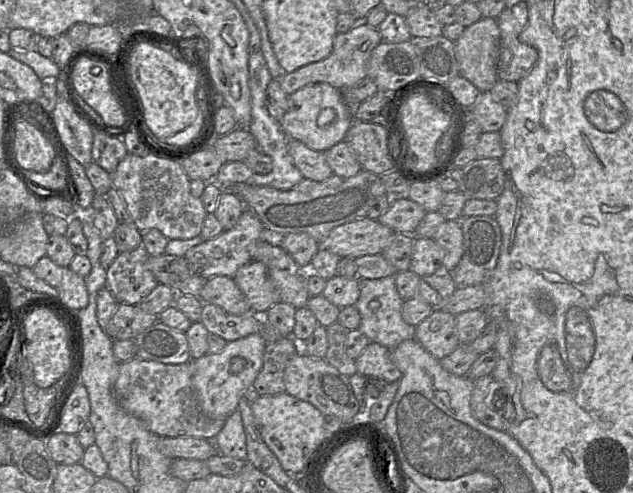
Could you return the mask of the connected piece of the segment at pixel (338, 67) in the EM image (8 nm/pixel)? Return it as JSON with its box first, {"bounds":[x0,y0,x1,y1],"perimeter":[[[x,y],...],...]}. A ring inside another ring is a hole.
{"bounds":[277,21,382,95],"perimeter":[[[359,21],[348,32],[337,33],[331,53],[324,59],[309,63],[293,72],[282,72],[277,79],[283,91],[290,95],[312,83],[325,82],[337,89],[350,89],[367,75],[368,62],[374,48],[382,41],[377,27]]]}

